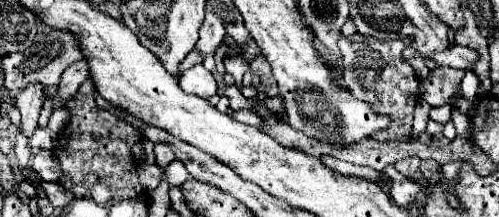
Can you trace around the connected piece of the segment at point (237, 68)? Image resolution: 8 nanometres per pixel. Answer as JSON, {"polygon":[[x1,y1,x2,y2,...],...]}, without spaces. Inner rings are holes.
{"polygon":[[235,57,235,59,227,59,225,61,225,67,227,67,227,71,231,71,231,75,235,77,237,85,241,85,243,73,249,69,249,63,245,59,241,59,241,57]]}

